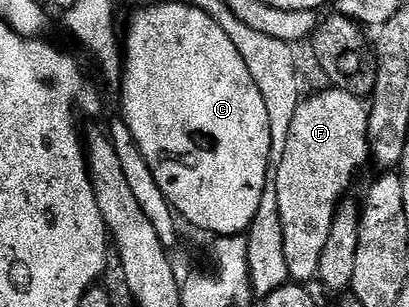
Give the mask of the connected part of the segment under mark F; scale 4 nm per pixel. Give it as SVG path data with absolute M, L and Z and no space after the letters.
M326 89L300 101L293 124L289 124L285 152L277 155L273 166L273 188L277 192L281 216L285 264L291 278L299 284L310 283L310 278L316 277L335 210L345 194L343 190L350 186L353 172L369 160L368 103L345 90Z

